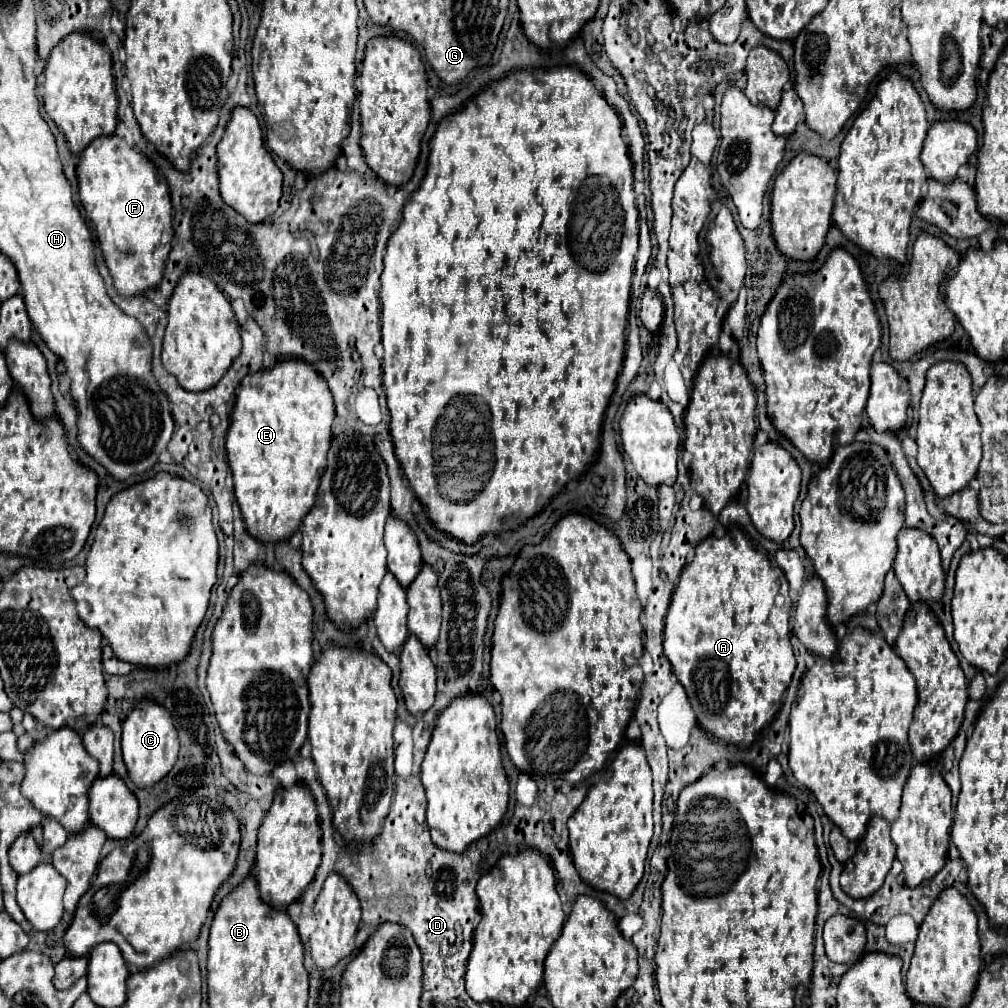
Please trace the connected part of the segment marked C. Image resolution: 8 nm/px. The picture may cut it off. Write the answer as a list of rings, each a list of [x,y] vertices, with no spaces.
[[[137,702],[133,712],[123,722],[121,746],[123,746],[123,760],[133,784],[137,788],[155,786],[161,778],[165,778],[171,772],[179,754],[179,738],[171,714],[159,704]]]

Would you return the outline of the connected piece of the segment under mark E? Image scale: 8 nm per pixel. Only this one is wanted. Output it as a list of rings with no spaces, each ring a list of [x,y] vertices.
[[[281,360],[271,370],[245,376],[237,390],[237,402],[227,432],[227,458],[235,482],[235,498],[241,508],[245,528],[261,542],[289,540],[301,526],[303,516],[311,510],[319,478],[327,466],[327,448],[331,446],[331,424],[335,420],[333,396],[325,380],[301,360]]]

